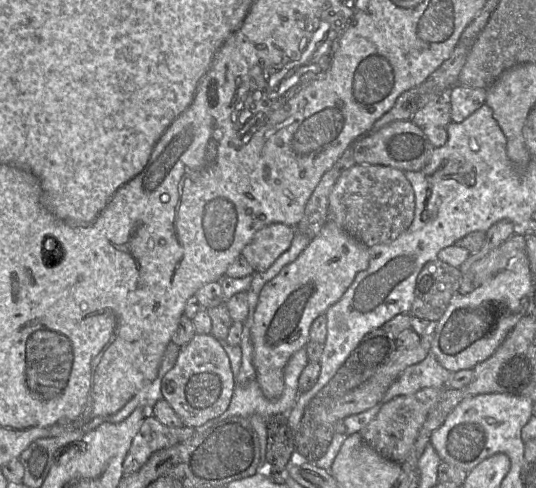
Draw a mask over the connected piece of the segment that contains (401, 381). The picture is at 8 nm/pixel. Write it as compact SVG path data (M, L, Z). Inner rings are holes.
M430 351L421 362L408 366L389 386L384 396L377 404L380 404L383 400L386 400L385 403L387 403L397 396L413 394L426 387L446 388L446 382L451 374L452 372L445 369Z

